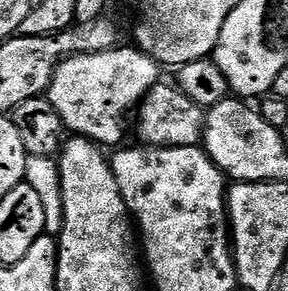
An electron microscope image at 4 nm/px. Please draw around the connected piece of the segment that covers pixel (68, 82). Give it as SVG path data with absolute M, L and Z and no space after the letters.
M118 47L98 53L74 53L72 57L62 57L57 64L47 96L51 107L59 111L59 119L65 124L70 134L88 137L90 141L101 147L106 147L105 145L117 147L124 142L121 140L124 139L125 132L128 129L130 132L131 114L140 106L141 100L149 94L151 87L159 83L157 69L159 70L158 62L136 47L130 47L130 49Z

